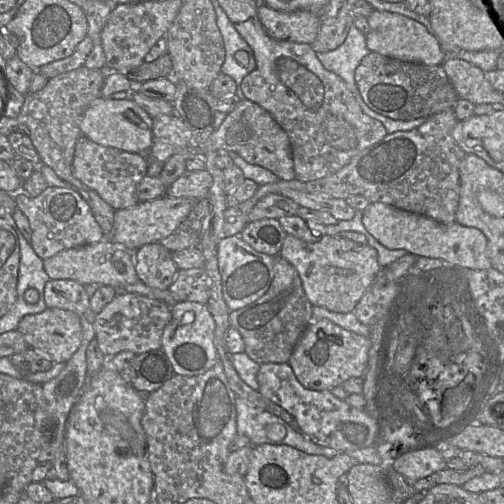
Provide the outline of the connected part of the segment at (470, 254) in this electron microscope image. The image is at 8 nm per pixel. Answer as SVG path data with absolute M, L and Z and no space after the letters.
M382 202L369 203L362 211L362 223L374 239L389 249L404 249L415 256L441 259L448 266L456 268L492 268L488 258L487 239L474 227L463 226L457 222L437 222L424 215L401 210Z

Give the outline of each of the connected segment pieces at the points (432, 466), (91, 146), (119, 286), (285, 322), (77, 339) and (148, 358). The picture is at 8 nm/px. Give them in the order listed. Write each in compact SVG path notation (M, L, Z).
M435 447L409 451L398 455L392 468L410 480L419 480L446 468L446 460Z
M81 136L75 145L72 168L78 180L95 191L116 211L130 208L138 203L136 188L146 176L147 161L143 154L102 146Z
M111 239L63 250L43 260L44 270L52 280L70 279L83 285L96 284L112 286L119 291L139 281L135 270L134 252L120 247Z
M280 255L274 257L273 279L266 293L255 302L238 310L230 311L229 321L231 327L236 329L245 344L244 353L258 364L263 363L288 363L291 354L307 329L312 319L313 305L307 299L301 280L295 268Z
M48 308L37 314L25 315L16 329L28 346L50 358L54 363L66 363L81 345L81 317L71 311L60 308Z
M161 348L136 354L127 369L120 374L142 395L159 389L175 375Z

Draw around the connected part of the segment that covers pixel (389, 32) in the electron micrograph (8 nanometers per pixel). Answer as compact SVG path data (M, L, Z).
M373 10L367 17L367 22L369 32L366 35L366 47L370 52L403 62L429 66L439 66L445 59L445 53L435 35L417 21L399 14Z

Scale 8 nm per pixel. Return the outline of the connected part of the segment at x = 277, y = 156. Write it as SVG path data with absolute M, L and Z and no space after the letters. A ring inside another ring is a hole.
M243 99L227 113L222 124L202 144L202 151L234 152L250 164L263 167L280 180L295 179L292 150L286 132L256 103Z

